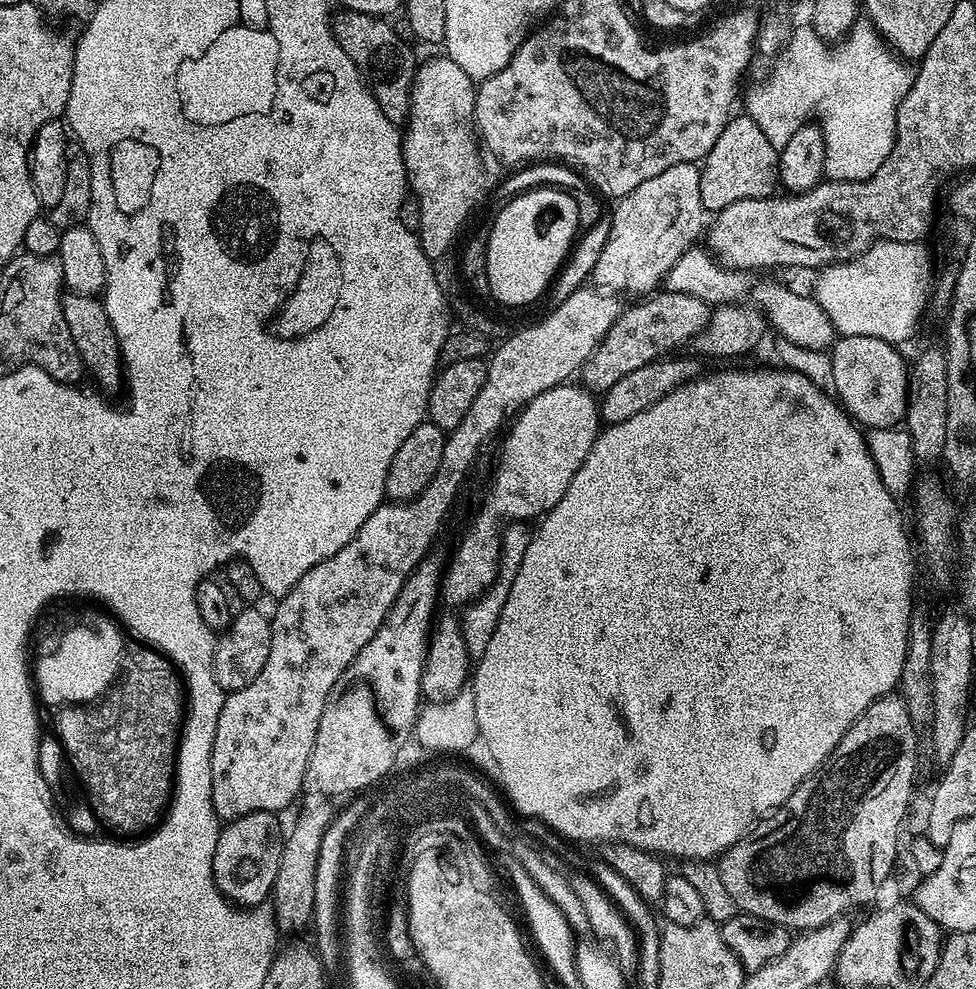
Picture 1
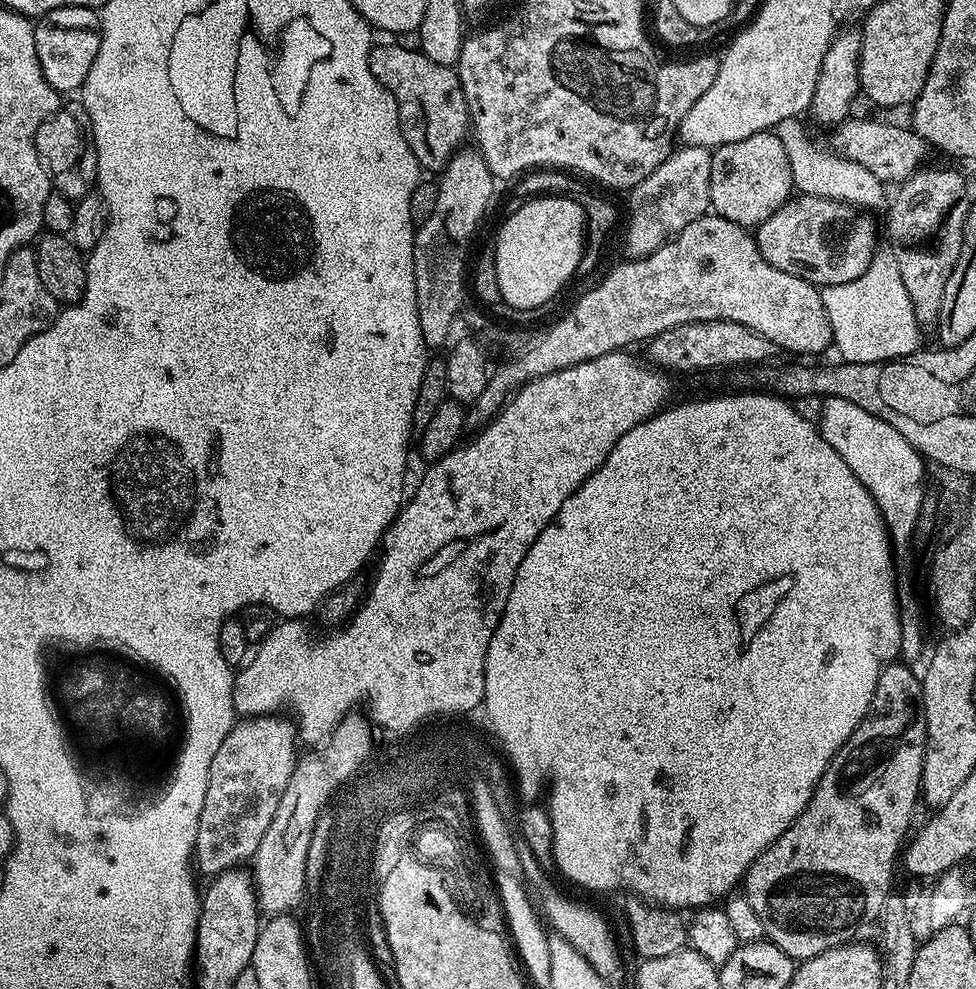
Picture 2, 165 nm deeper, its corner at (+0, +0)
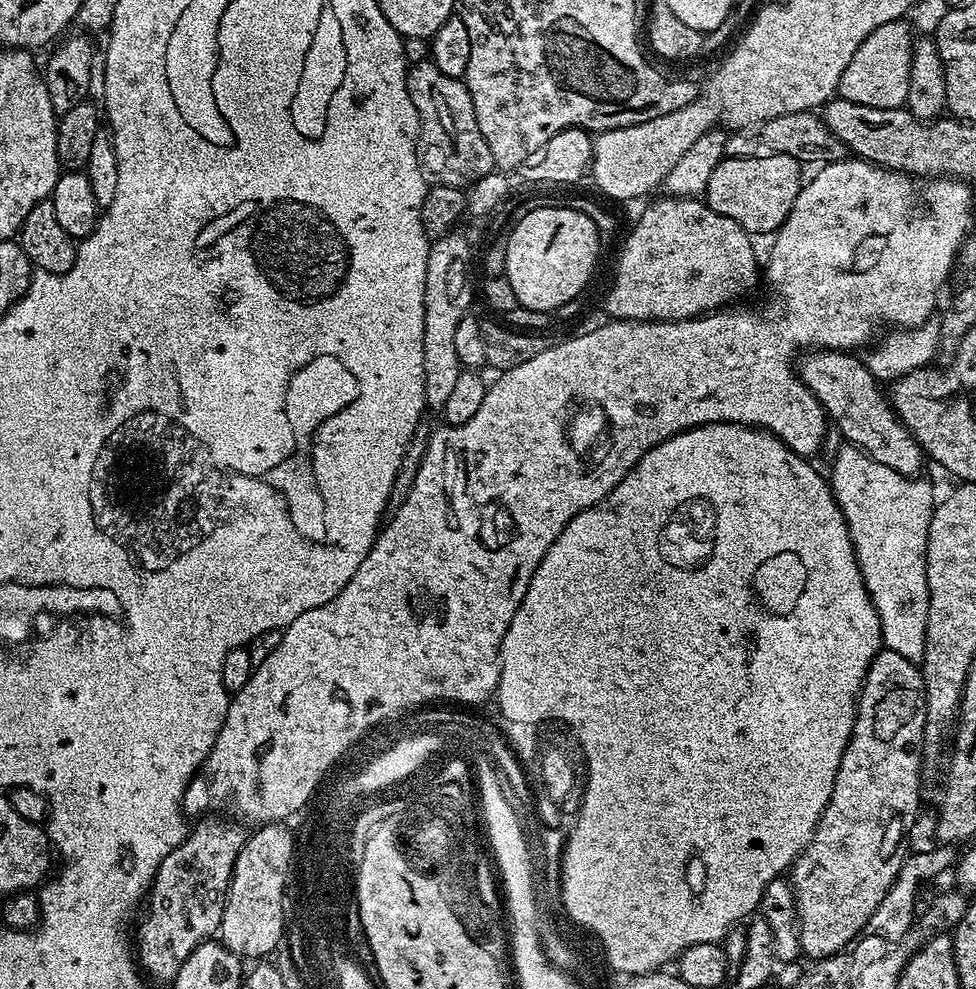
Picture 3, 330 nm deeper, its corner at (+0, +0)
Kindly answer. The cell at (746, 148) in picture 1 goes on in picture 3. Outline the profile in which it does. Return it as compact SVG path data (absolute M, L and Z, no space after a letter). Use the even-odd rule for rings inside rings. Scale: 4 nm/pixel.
M774 154L762 158L727 157L710 174L706 203L718 214L734 218L749 234L769 232L775 234L788 221L790 210L802 187L801 161L786 154Z

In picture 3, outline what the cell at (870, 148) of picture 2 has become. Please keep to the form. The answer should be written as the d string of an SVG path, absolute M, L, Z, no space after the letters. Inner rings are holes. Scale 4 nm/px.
M815 111L782 114L778 118L770 118L760 124L751 124L728 132L725 157L762 158L774 154L786 154L801 162L807 162L807 160L831 162L845 159L846 149L844 143L830 131Z

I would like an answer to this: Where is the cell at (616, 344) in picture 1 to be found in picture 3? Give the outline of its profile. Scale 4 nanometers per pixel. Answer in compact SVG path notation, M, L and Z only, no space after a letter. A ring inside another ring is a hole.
M817 348L808 350L795 361L800 380L818 398L834 428L845 436L853 448L861 448L874 462L898 470L898 474L913 478L921 475L920 467L926 464L920 443L897 418L881 381L870 372L867 363L848 350Z

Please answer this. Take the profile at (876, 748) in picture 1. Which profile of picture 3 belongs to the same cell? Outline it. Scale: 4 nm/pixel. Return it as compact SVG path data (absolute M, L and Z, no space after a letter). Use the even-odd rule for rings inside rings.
M881 647L860 687L852 737L842 754L830 802L820 815L810 842L800 851L790 869L790 883L796 899L796 921L800 924L800 950L805 957L831 958L845 951L860 935L896 881L906 859L906 825L916 819L922 808L920 772L924 768L925 722L924 679L919 667L902 658L902 654L894 654L894 650Z

